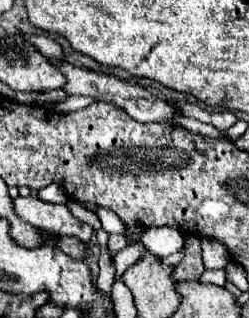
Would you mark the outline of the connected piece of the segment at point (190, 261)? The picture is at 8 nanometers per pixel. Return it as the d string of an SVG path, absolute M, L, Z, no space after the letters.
M192 235L186 241L186 255L184 255L182 263L178 263L178 267L176 267L176 279L178 281L198 281L204 271L206 271L206 267L202 261L200 239Z

